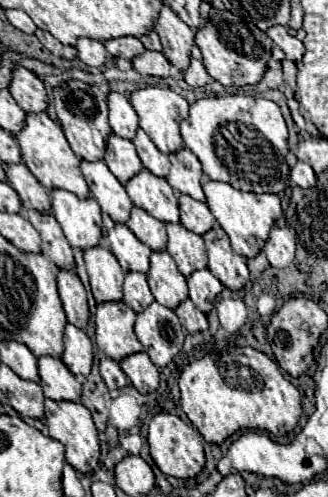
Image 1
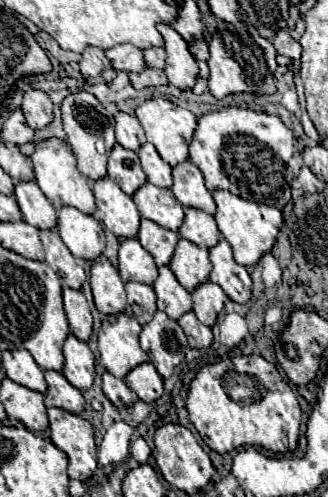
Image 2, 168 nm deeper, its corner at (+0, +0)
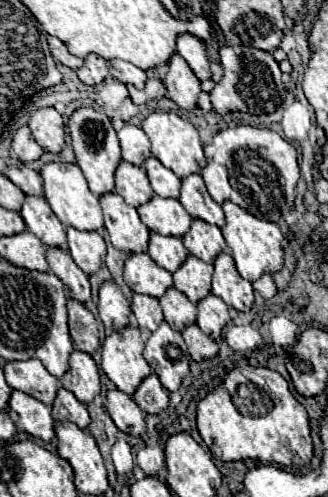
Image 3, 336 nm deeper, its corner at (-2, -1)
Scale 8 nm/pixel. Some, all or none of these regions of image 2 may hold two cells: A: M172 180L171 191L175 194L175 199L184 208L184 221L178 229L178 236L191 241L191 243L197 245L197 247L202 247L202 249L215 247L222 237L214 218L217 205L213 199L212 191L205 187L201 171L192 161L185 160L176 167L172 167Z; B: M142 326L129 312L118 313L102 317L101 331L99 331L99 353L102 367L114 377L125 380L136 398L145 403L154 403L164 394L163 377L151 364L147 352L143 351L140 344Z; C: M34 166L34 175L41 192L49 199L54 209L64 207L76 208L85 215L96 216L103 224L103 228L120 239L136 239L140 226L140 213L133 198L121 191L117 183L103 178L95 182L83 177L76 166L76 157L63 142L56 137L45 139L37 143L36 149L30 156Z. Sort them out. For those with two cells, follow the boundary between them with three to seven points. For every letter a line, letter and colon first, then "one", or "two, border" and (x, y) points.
A: two, border (184, 208), (192, 206), (204, 212), (209, 212), (213, 216)
B: two, border (149, 362), (137, 364), (124, 379)
C: two, border (91, 182), (95, 200), (94, 215)

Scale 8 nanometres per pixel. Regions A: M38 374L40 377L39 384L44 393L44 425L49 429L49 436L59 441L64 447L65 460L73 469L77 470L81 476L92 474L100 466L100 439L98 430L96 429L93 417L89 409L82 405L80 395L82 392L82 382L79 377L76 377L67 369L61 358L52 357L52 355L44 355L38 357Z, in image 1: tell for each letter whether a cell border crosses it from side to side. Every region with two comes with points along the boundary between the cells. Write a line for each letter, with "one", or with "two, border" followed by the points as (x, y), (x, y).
A: two, border (46, 398), (62, 400), (78, 401)

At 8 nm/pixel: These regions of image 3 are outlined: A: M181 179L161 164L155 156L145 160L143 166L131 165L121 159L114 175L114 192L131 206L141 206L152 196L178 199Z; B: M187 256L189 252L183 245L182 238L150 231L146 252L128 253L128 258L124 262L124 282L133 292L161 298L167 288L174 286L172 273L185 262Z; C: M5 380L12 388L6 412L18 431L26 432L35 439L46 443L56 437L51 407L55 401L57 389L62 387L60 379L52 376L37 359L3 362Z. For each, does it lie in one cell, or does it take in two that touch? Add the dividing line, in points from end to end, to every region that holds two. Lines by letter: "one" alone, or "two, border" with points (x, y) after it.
A: two, border (142, 166), (148, 180), (154, 194)
B: two, border (146, 251), (157, 264), (171, 273)
C: two, border (12, 389), (20, 389), (29, 393), (49, 406)

